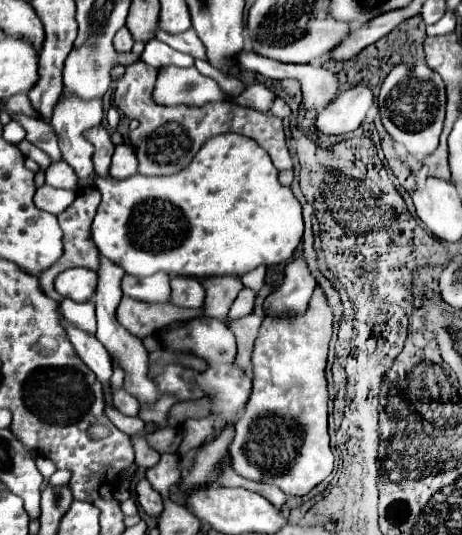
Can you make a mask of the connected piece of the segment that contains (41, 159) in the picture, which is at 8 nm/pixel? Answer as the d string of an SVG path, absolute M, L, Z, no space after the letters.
M26 139L18 144L18 148L26 157L29 157L39 164L42 170L46 170L51 165L51 158L49 155Z

